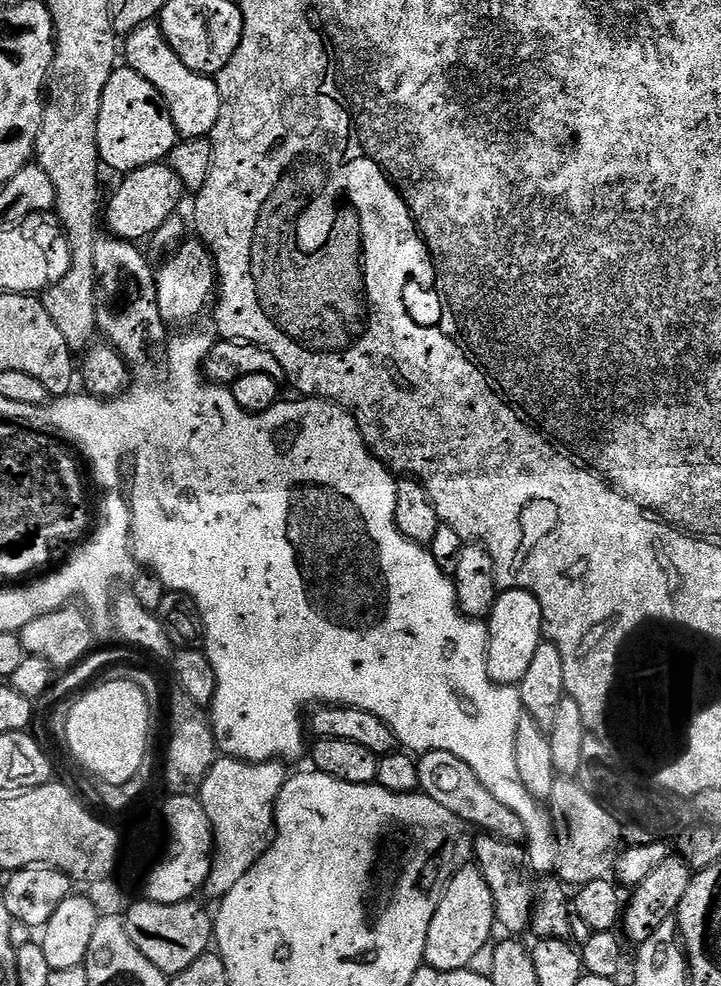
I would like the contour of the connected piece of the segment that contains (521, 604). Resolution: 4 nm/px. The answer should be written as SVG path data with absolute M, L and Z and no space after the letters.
M510 588L501 591L488 617L488 677L495 684L503 686L519 685L520 679L526 675L534 654L542 642L544 619L542 606L538 606L538 598L526 590Z

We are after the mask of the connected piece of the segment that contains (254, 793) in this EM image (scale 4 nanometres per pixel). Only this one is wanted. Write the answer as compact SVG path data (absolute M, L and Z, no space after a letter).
M220 758L205 776L198 793L199 811L208 819L214 847L212 865L202 889L213 902L224 899L230 890L272 844L276 822L276 803L286 779L285 765L250 764L246 760Z

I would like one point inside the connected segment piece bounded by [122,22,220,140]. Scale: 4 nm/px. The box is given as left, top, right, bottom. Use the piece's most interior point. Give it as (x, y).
(193, 102)

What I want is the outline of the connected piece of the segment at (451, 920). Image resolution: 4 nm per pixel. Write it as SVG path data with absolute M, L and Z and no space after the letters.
M475 866L459 868L450 878L438 902L438 910L434 910L434 918L430 918L424 964L434 970L468 968L474 954L478 954L478 950L482 950L482 946L486 946L493 939L492 928L496 927L494 894L490 894L490 886L486 886L486 878L482 878L480 869Z

